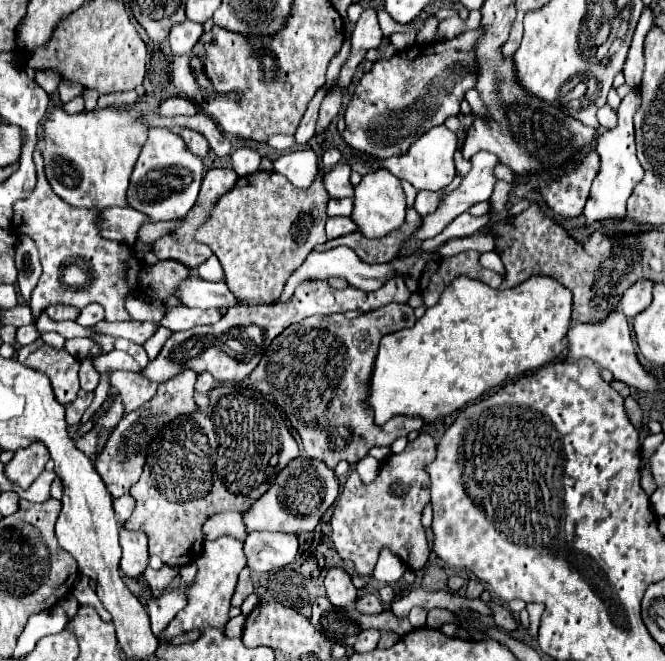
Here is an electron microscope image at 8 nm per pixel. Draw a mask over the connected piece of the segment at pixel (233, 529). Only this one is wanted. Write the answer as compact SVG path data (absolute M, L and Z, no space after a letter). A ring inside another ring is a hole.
M233 511L233 513L217 513L213 517L209 517L203 525L203 533L205 533L205 539L217 539L217 537L223 537L223 535L231 535L231 537L237 537L237 539L245 539L247 535L247 529L243 525L243 513L239 511Z

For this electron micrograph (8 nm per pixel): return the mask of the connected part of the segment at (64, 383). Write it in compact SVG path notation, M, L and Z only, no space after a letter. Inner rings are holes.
M37 339L17 351L17 361L45 373L59 403L67 405L79 393L79 361L67 351L55 351L43 339Z

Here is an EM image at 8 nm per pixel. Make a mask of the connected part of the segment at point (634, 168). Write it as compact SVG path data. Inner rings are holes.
M631 91L627 97L623 97L619 107L619 123L613 131L601 131L597 137L597 153L601 159L601 169L591 185L591 195L585 203L585 221L603 221L603 219L623 219L625 217L625 203L629 195L633 193L635 185L643 179L643 167L637 159L635 149L635 127L633 127L633 115L641 107L641 93Z

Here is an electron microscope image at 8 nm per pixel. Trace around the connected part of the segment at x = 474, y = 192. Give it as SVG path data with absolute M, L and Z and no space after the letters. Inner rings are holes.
M479 151L471 159L471 171L467 177L461 181L461 185L443 199L439 205L439 211L427 215L423 219L423 225L415 233L417 239L429 239L439 235L457 215L465 213L471 205L479 201L489 201L491 193L495 189L497 177L495 177L495 167L499 165L499 159L487 151Z

